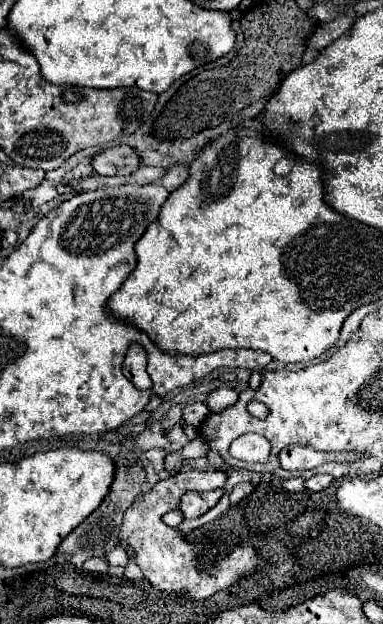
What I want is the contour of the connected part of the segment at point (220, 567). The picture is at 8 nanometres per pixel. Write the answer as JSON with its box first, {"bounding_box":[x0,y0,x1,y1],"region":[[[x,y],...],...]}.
{"bounding_box":[120,469,262,599],"region":[[[210,469],[210,471],[188,471],[188,473],[178,473],[170,479],[158,481],[154,485],[154,489],[146,495],[138,495],[134,499],[134,503],[128,507],[128,511],[124,513],[124,523],[120,529],[120,541],[126,541],[136,557],[134,561],[138,563],[138,567],[142,569],[144,577],[158,589],[166,591],[166,593],[186,593],[192,599],[206,599],[210,595],[214,595],[220,589],[230,587],[232,583],[236,583],[240,579],[240,575],[252,573],[262,559],[256,557],[256,551],[252,551],[252,547],[236,547],[236,551],[232,551],[228,557],[220,559],[212,569],[198,569],[198,551],[202,551],[202,543],[186,543],[182,539],[182,535],[174,529],[162,523],[162,515],[176,509],[178,507],[178,499],[186,489],[218,489],[224,487],[228,475],[226,471],[218,471],[218,469]]]}

